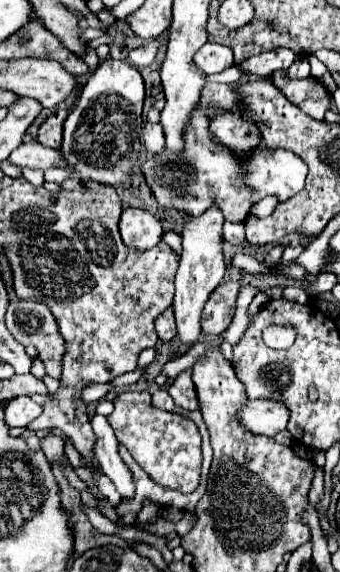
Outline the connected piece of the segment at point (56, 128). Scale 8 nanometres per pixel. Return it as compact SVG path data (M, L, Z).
M57 109L53 115L49 115L39 131L37 131L37 141L41 145L47 145L47 147L61 147L61 139L63 139L63 121L67 117L67 109Z

